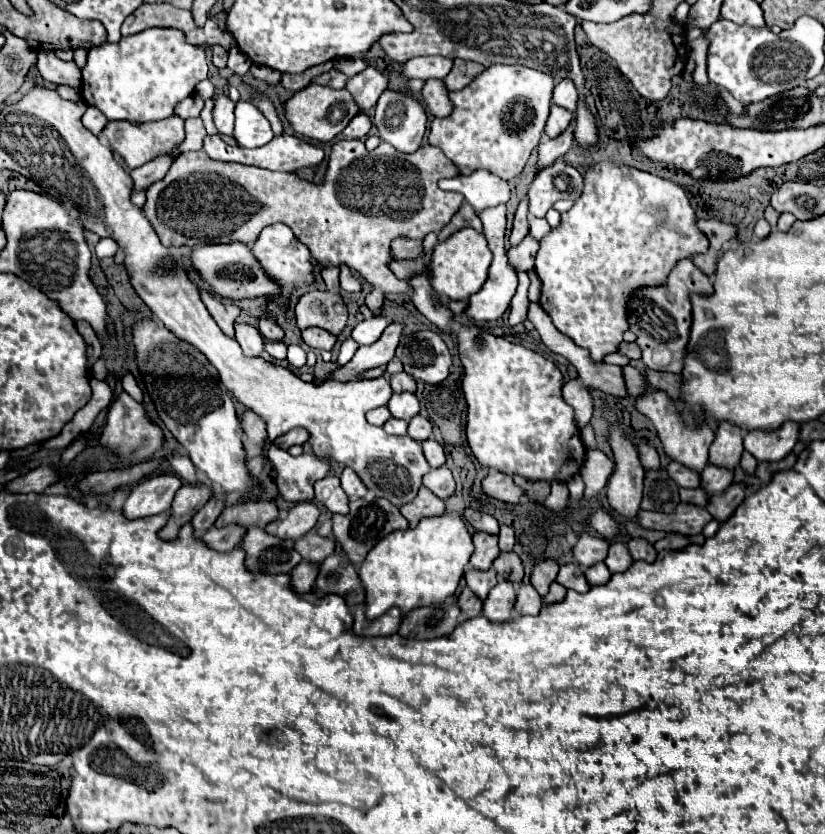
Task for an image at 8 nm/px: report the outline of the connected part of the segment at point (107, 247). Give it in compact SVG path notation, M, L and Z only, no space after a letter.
M103 238L103 240L97 244L95 254L97 254L99 258L115 256L115 252L117 252L117 248L119 248L119 244L115 244L115 242L117 242L117 240L113 240L113 238Z

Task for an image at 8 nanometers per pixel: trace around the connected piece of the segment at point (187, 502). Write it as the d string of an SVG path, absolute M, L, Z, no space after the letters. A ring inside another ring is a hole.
M183 484L175 494L167 524L159 530L159 538L167 542L175 540L179 536L179 530L187 522L191 522L191 518L197 514L197 510L201 510L207 504L209 498L211 498L211 490L205 484L197 484L197 486Z

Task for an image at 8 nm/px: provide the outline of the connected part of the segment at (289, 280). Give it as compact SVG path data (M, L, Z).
M271 224L269 228L261 230L259 238L253 244L249 244L249 248L251 248L253 256L259 260L259 264L263 266L265 274L279 286L279 294L269 298L269 302L265 306L265 314L275 314L275 310L271 306L275 306L279 312L285 314L291 306L291 292L297 288L315 284L313 264L309 262L309 258L311 258L309 248L305 244L301 244L301 240L297 240L293 230L289 230L289 226L285 226L285 224Z

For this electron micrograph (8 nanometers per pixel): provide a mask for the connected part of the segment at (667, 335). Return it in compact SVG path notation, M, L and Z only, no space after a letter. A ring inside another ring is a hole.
M683 258L673 266L663 284L639 288L629 298L627 304L629 330L637 334L635 342L643 352L643 360L647 360L647 366L651 366L653 370L667 370L679 374L683 368L683 354L691 326L691 302L689 302L691 292L711 294L713 286L707 274L703 274L691 260Z

